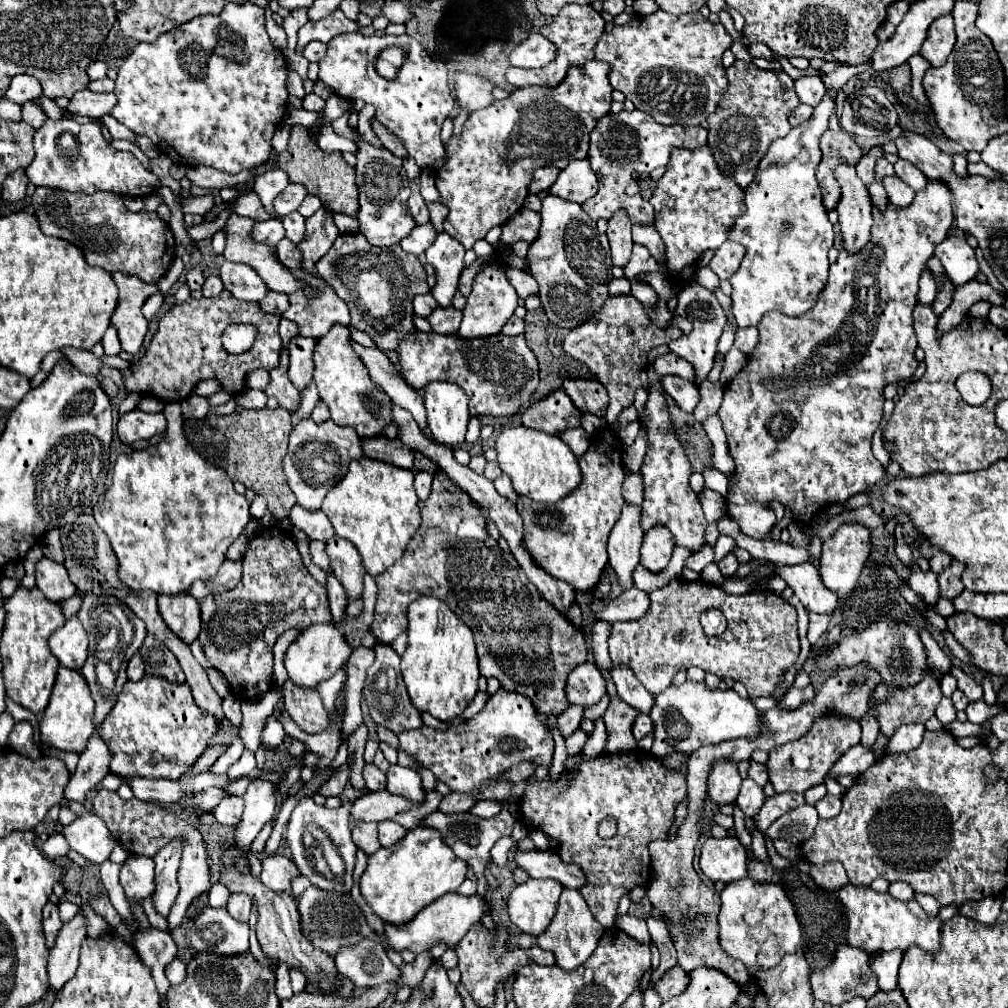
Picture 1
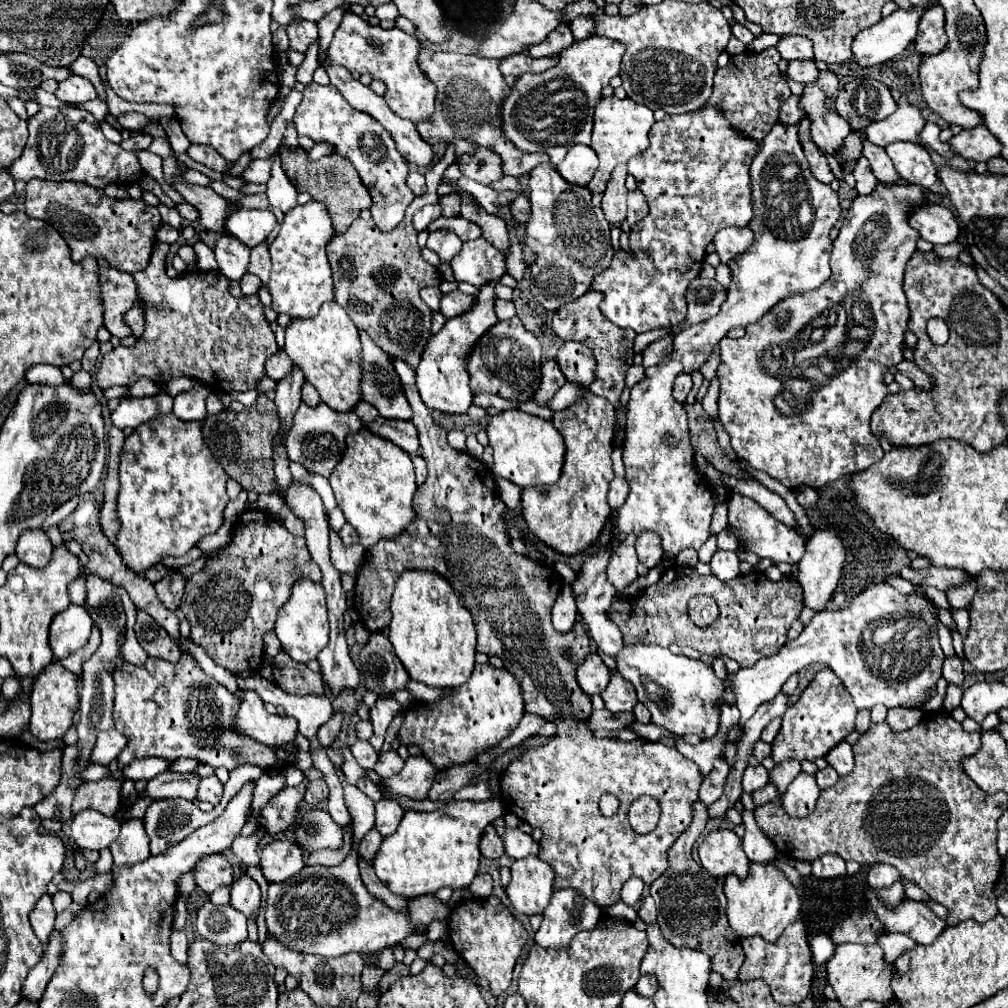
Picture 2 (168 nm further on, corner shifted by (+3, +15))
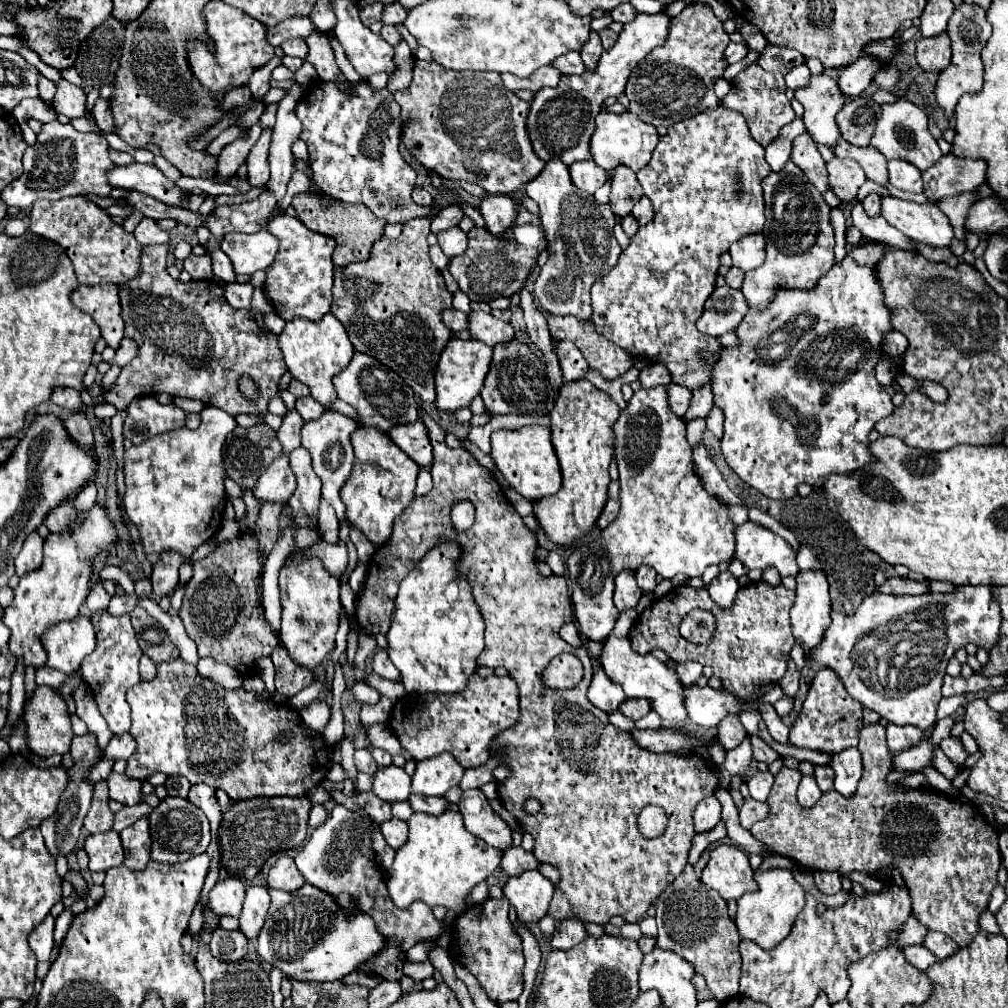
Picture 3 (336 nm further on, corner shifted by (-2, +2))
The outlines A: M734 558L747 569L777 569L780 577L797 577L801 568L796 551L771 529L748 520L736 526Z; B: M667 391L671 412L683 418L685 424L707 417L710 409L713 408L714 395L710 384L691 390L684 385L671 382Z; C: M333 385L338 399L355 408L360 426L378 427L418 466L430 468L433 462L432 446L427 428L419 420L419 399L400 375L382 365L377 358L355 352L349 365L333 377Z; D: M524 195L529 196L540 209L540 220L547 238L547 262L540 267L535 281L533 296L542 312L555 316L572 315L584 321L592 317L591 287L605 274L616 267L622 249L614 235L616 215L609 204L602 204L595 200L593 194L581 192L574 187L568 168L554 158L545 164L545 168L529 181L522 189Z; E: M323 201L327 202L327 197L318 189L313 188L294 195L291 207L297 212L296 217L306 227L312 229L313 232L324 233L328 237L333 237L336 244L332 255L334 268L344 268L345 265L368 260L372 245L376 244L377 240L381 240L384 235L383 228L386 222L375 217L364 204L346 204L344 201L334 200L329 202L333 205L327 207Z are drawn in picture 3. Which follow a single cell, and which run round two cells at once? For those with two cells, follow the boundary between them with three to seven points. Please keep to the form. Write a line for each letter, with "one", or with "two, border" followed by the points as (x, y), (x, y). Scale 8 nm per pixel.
A: one
B: two, border (692, 390), (689, 406), (683, 417)
C: two, border (418, 420), (392, 426), (385, 431)
D: one
E: one

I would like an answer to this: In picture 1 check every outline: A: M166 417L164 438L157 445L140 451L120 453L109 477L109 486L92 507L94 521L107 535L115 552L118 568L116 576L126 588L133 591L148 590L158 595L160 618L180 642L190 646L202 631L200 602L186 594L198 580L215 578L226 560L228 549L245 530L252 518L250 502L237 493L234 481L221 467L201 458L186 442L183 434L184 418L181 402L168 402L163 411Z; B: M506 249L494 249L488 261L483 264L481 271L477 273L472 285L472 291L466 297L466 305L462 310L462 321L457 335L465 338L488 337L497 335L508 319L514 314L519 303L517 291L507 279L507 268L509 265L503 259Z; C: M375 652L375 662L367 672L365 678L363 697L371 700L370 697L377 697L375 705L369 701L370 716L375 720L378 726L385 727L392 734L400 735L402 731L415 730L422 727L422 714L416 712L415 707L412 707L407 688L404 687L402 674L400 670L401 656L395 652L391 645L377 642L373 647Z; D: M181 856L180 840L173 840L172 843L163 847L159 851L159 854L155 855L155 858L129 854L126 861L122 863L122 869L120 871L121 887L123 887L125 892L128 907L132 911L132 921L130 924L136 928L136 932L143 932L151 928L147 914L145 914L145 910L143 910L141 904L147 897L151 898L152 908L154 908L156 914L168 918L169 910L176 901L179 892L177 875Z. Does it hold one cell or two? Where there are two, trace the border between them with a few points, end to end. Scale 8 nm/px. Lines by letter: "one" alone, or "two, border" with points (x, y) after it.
A: two, border (185, 592), (183, 591), (179, 594), (160, 593), (158, 595)
B: one
C: one
D: two, border (153, 858), (152, 860), (155, 865), (153, 870), (154, 889), (150, 896)

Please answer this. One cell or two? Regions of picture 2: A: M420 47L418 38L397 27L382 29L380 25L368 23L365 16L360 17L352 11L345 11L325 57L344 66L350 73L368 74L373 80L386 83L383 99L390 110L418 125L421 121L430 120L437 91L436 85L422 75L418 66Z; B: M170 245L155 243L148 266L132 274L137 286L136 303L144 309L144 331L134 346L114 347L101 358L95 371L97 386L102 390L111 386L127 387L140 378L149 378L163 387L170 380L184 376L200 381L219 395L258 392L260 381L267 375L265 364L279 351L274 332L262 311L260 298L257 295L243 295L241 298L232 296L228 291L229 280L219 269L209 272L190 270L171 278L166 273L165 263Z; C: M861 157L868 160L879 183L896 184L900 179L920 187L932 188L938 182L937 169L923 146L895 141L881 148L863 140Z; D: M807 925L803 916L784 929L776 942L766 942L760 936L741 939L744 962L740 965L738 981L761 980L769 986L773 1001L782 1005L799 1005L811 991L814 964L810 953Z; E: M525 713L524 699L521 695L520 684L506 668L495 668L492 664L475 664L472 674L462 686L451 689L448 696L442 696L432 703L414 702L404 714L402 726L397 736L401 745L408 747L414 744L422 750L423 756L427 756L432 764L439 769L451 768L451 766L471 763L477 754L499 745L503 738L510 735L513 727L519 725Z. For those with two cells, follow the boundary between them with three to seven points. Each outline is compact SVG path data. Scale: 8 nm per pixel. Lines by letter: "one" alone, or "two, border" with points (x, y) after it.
A: one
B: one
C: two, border (885, 148), (892, 166), (901, 178)
D: one
E: one

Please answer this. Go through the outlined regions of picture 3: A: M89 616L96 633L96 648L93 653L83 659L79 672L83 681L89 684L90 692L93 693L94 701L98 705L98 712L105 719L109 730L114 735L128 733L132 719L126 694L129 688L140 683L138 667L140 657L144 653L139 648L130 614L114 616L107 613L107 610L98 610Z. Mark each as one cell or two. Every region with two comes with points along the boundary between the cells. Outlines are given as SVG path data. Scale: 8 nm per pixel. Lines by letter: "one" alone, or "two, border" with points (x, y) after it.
A: one

